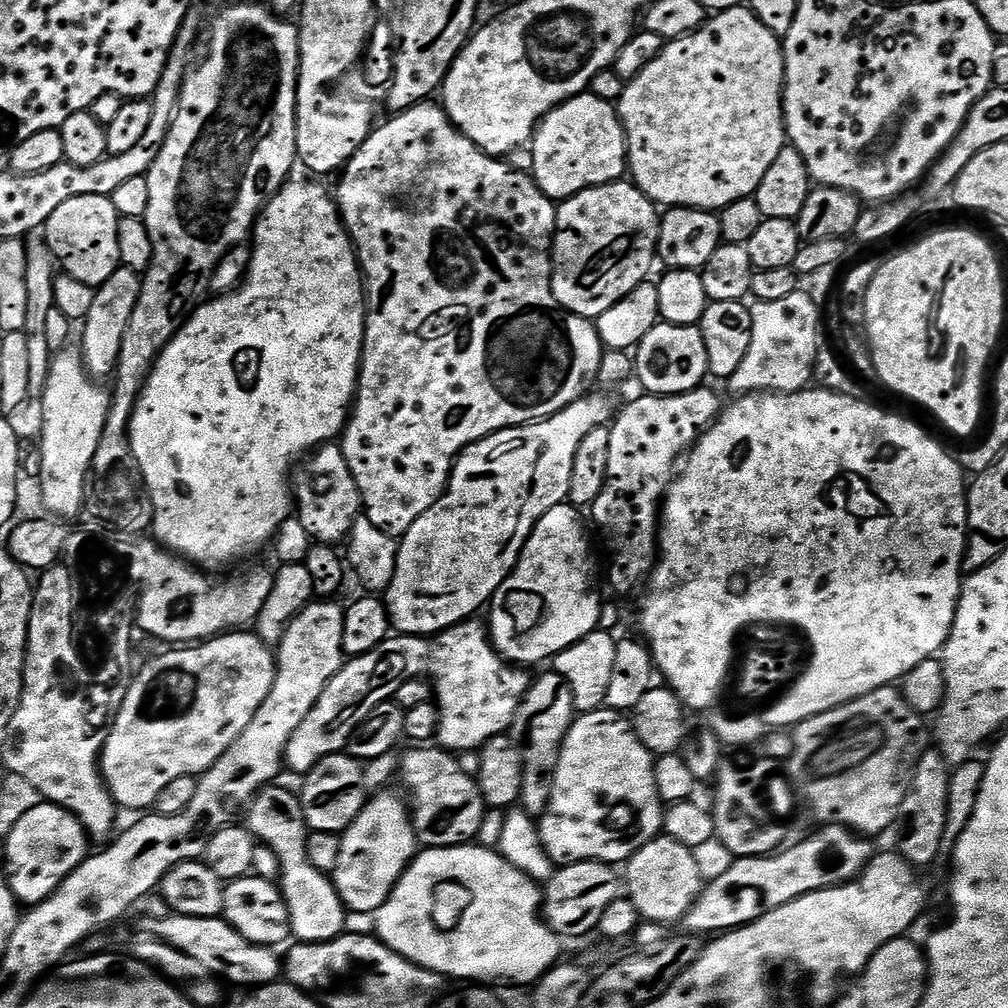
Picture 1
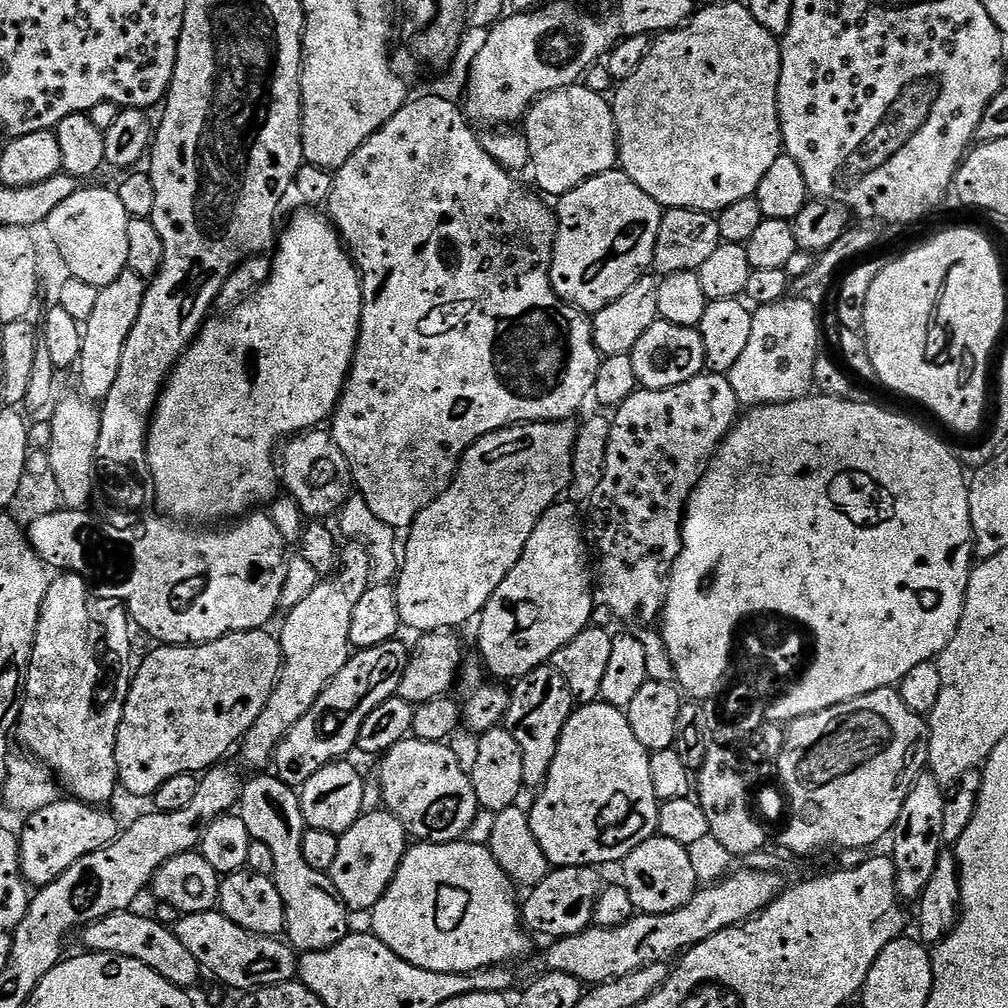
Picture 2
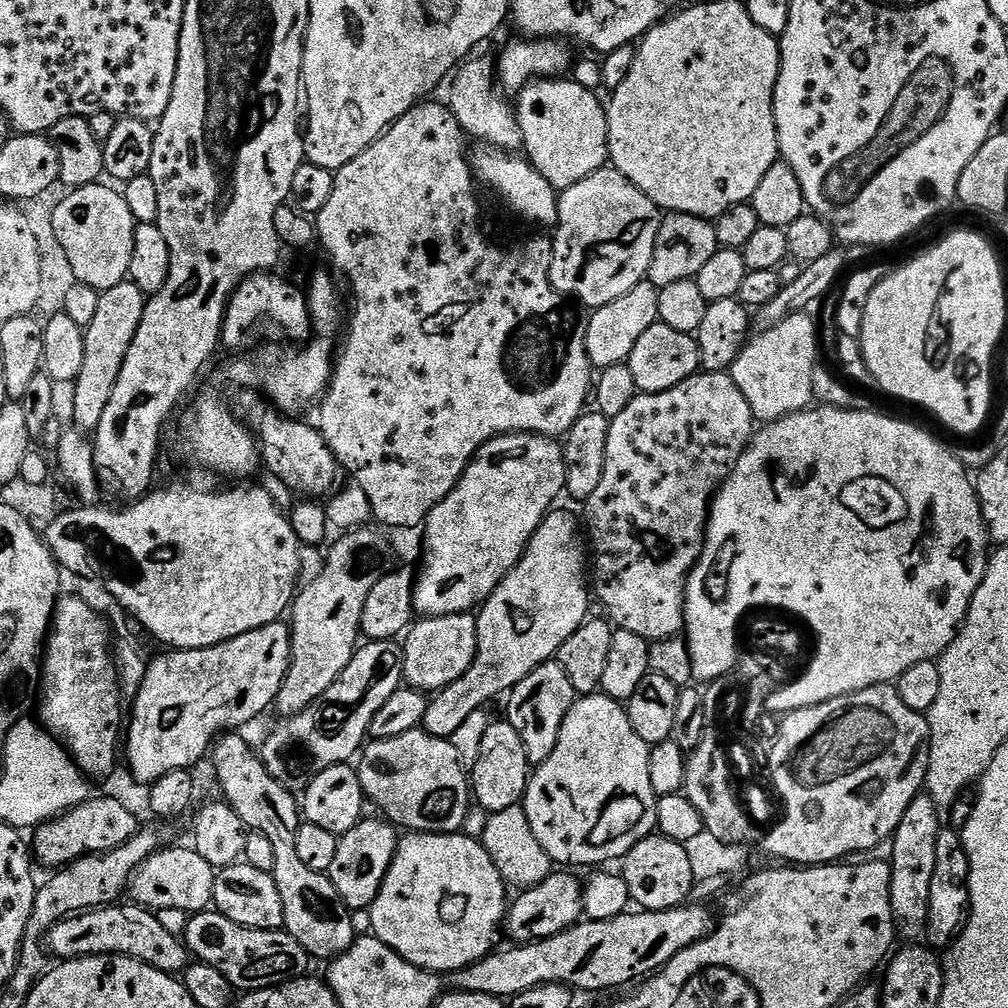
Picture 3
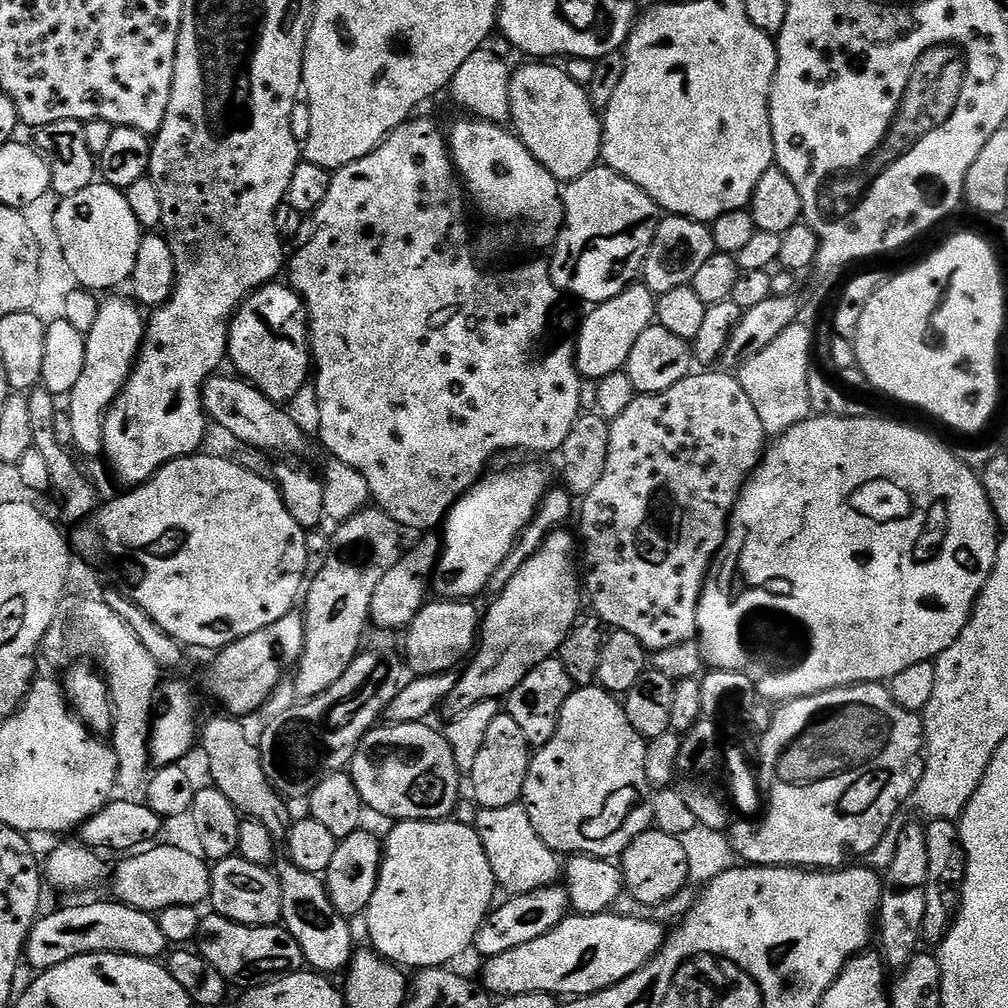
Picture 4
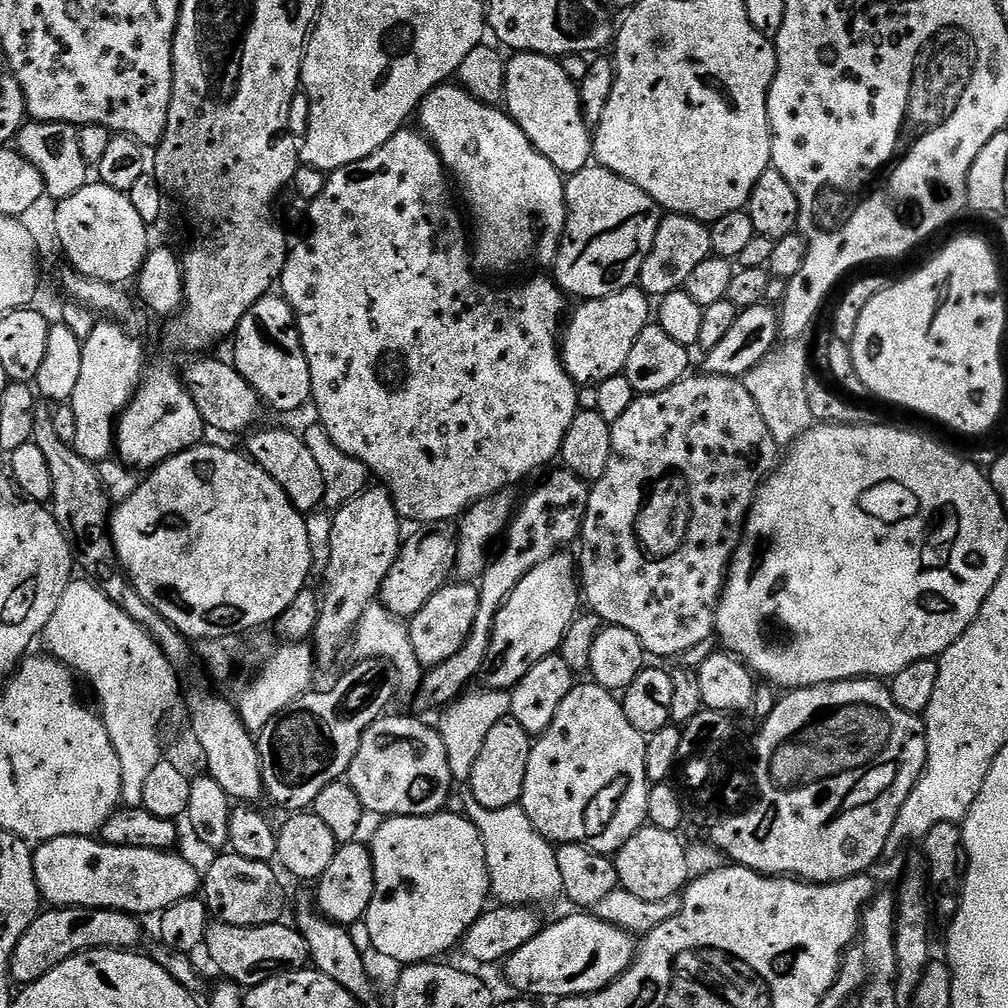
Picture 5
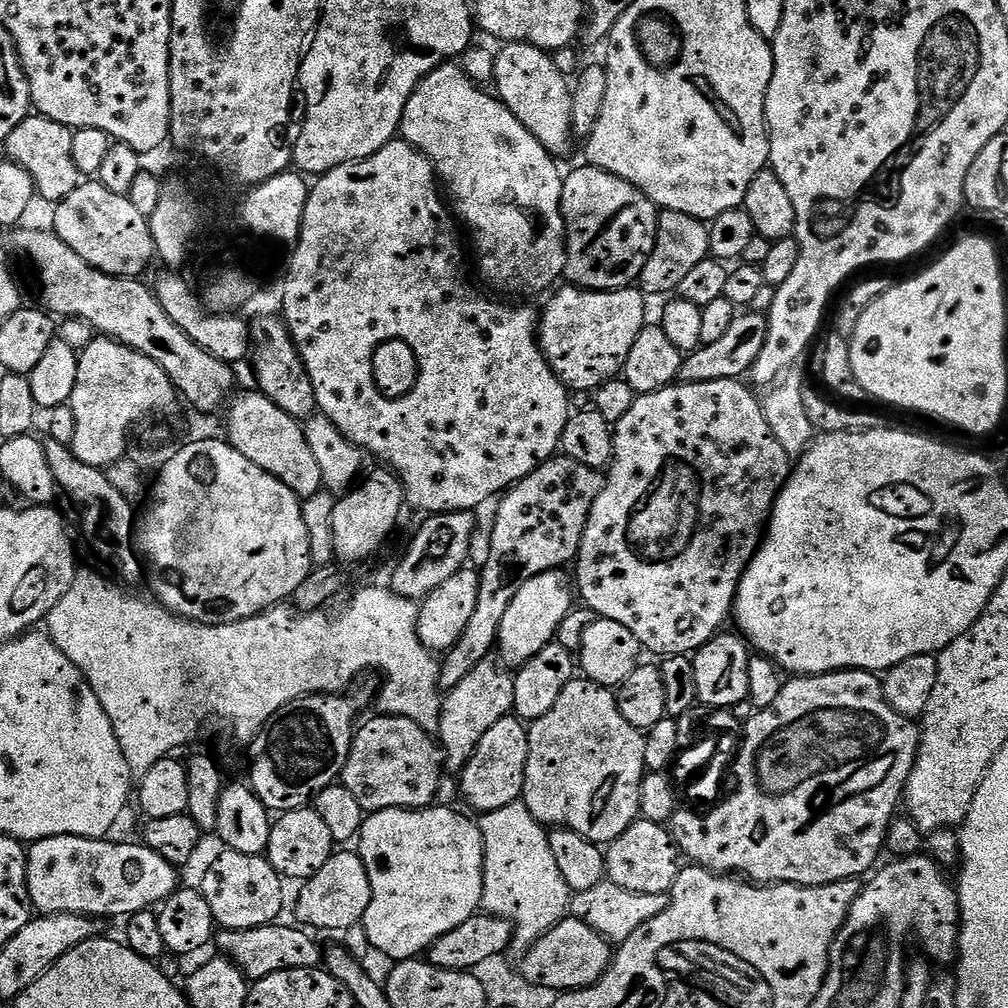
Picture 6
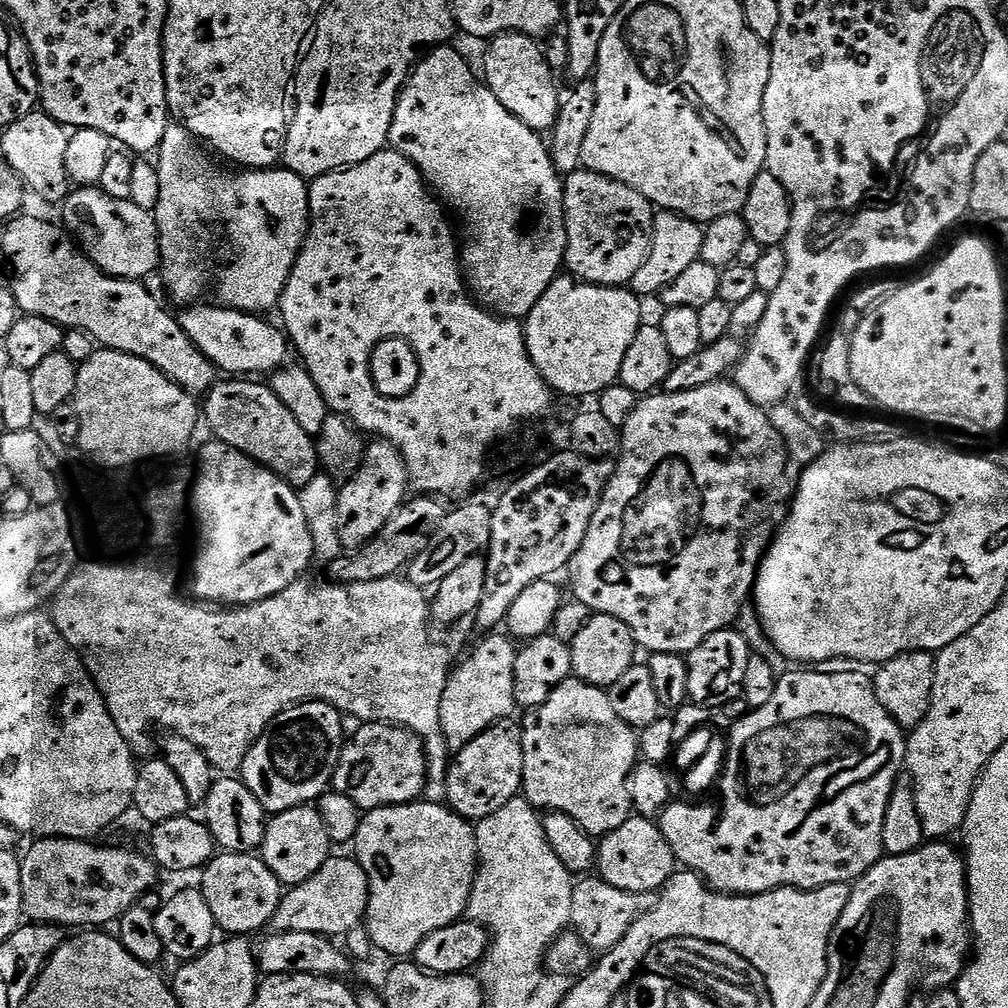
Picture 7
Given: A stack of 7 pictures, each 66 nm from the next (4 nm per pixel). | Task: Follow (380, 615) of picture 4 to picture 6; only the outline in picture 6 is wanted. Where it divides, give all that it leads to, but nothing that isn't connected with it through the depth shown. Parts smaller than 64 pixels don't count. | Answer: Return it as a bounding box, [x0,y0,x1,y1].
[390,512,476,601]

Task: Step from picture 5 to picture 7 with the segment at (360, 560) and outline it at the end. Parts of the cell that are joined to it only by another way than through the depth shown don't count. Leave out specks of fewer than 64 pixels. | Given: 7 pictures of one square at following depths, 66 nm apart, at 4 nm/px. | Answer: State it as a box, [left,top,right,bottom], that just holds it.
[338,438,410,550]

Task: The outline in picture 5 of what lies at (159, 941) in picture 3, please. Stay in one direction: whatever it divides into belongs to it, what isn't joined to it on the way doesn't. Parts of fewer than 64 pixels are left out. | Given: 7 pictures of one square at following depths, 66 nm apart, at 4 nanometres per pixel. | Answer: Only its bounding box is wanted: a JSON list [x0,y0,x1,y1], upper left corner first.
[11,908,141,985]

